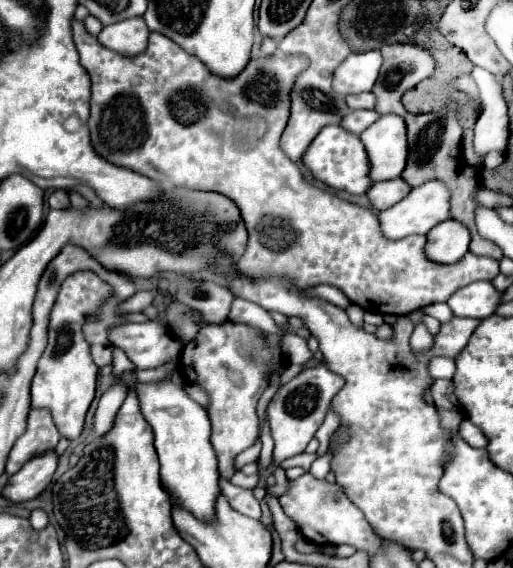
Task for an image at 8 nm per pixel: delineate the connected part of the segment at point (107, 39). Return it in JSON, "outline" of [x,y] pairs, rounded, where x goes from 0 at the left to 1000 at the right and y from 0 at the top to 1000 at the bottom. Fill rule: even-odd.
{"outline":[[[250,32],[242,39],[226,39],[214,46],[203,46],[191,60],[191,70],[199,81],[246,95],[265,99],[273,95],[288,77],[288,46],[281,42],[281,32]]]}

